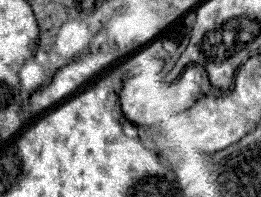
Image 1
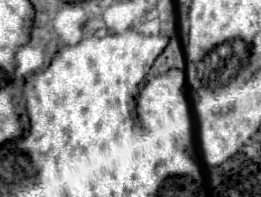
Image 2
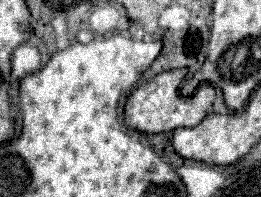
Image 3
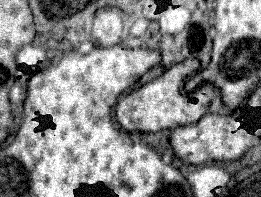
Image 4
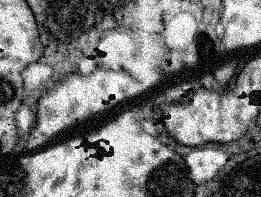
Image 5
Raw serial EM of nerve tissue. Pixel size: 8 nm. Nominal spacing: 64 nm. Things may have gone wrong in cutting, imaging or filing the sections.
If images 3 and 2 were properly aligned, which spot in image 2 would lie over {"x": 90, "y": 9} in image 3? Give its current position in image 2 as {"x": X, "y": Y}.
{"x": 104, "y": 8}

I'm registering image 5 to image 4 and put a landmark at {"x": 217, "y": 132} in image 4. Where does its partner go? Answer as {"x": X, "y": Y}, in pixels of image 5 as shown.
{"x": 213, "y": 115}

